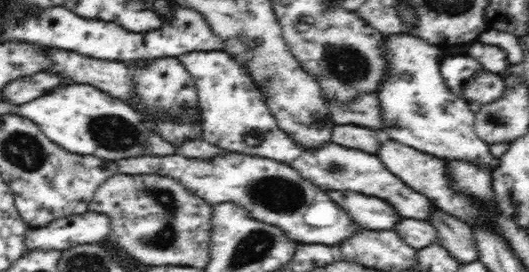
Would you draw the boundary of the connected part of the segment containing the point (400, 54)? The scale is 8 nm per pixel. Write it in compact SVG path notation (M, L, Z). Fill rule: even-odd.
M397 33L387 35L384 49L386 49L386 61L388 61L386 65L388 78L375 93L382 111L383 138L414 147L435 157L445 160L465 160L493 171L497 167L498 159L489 153L490 146L481 142L479 136L476 135L474 126L476 111L463 97L455 95L448 89L441 75L439 55L443 52L443 48L431 45L411 33Z

